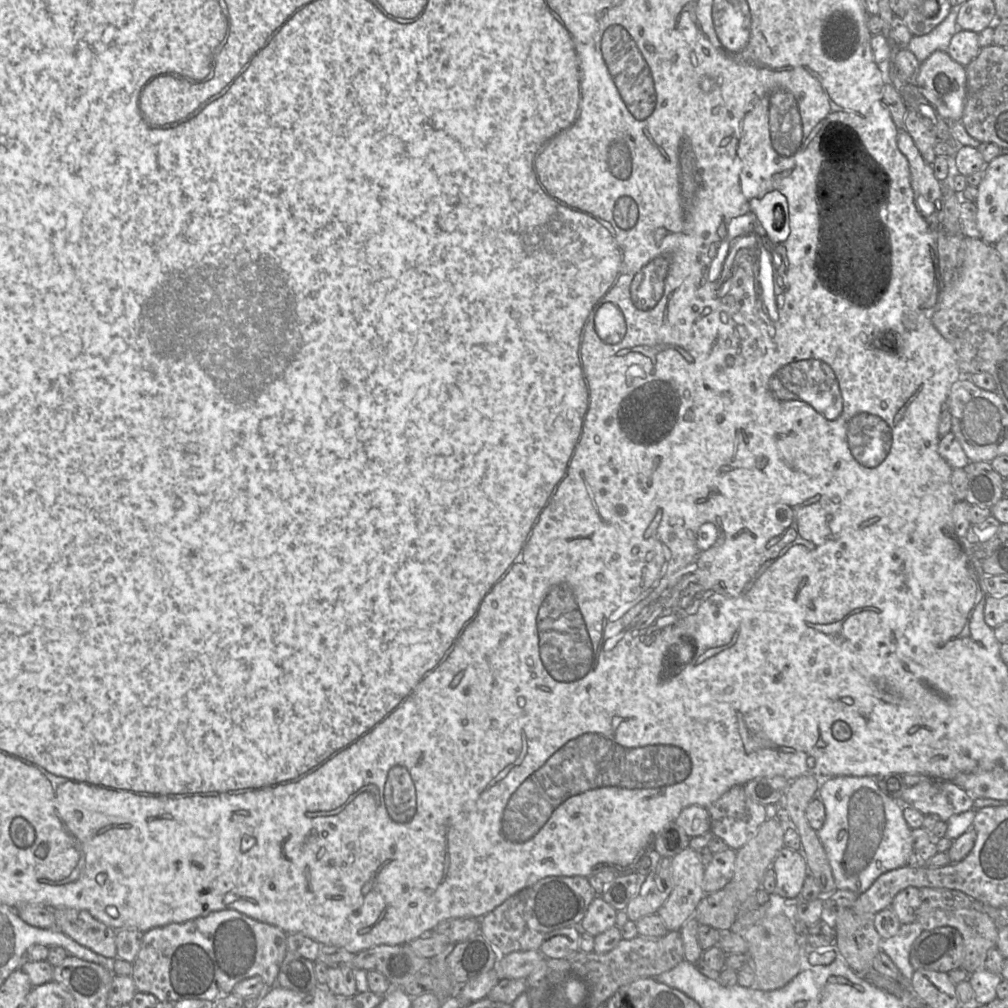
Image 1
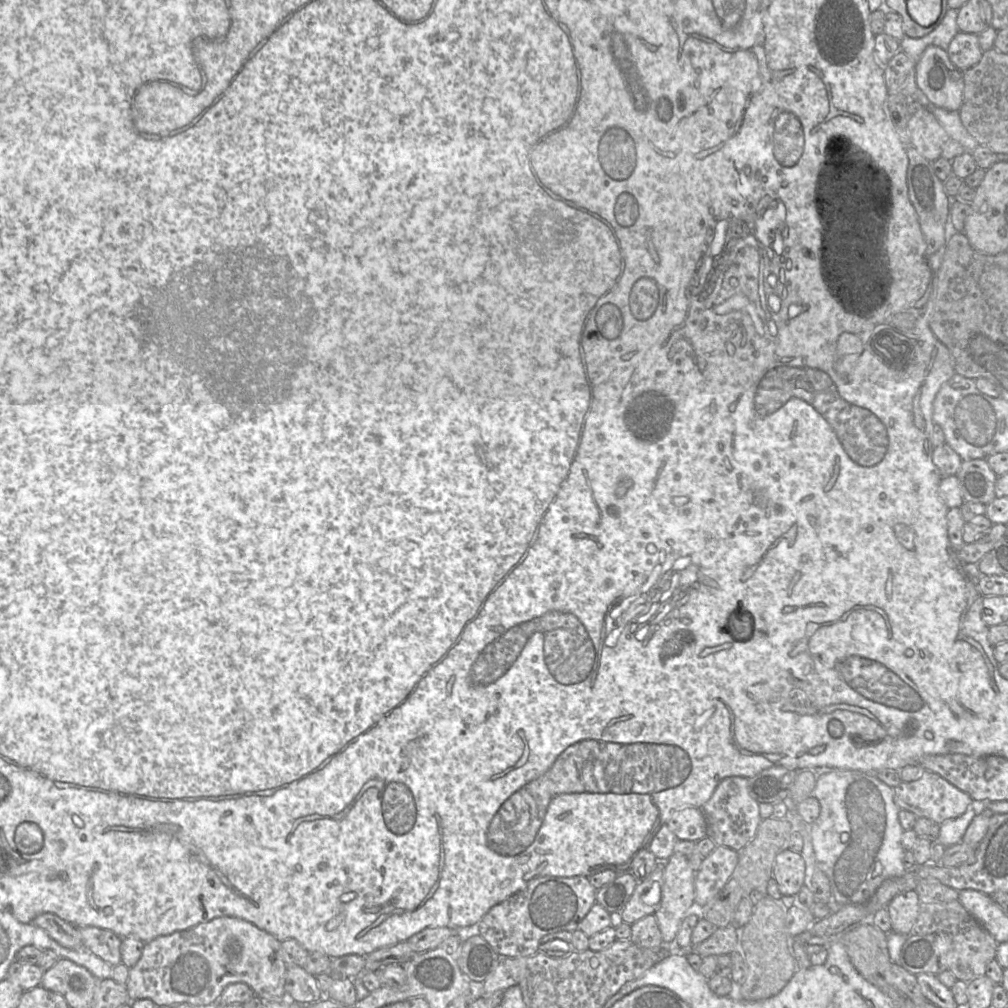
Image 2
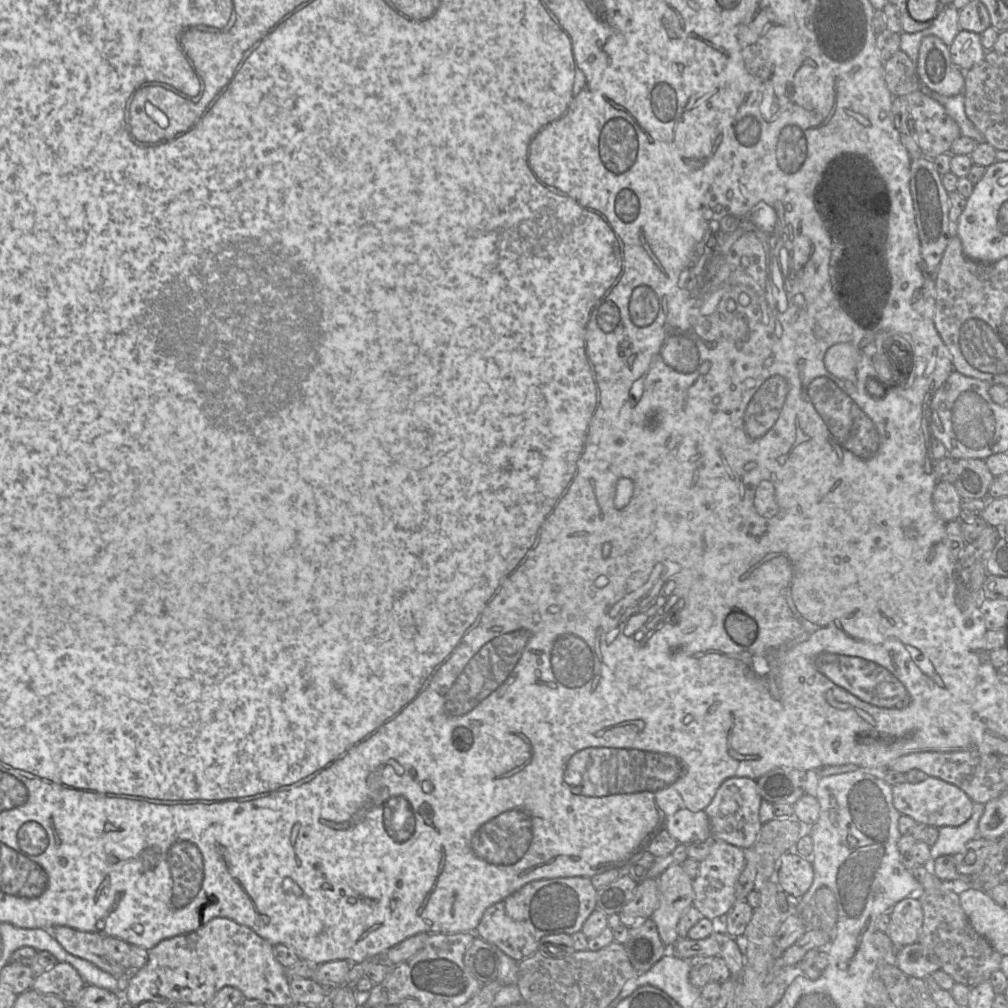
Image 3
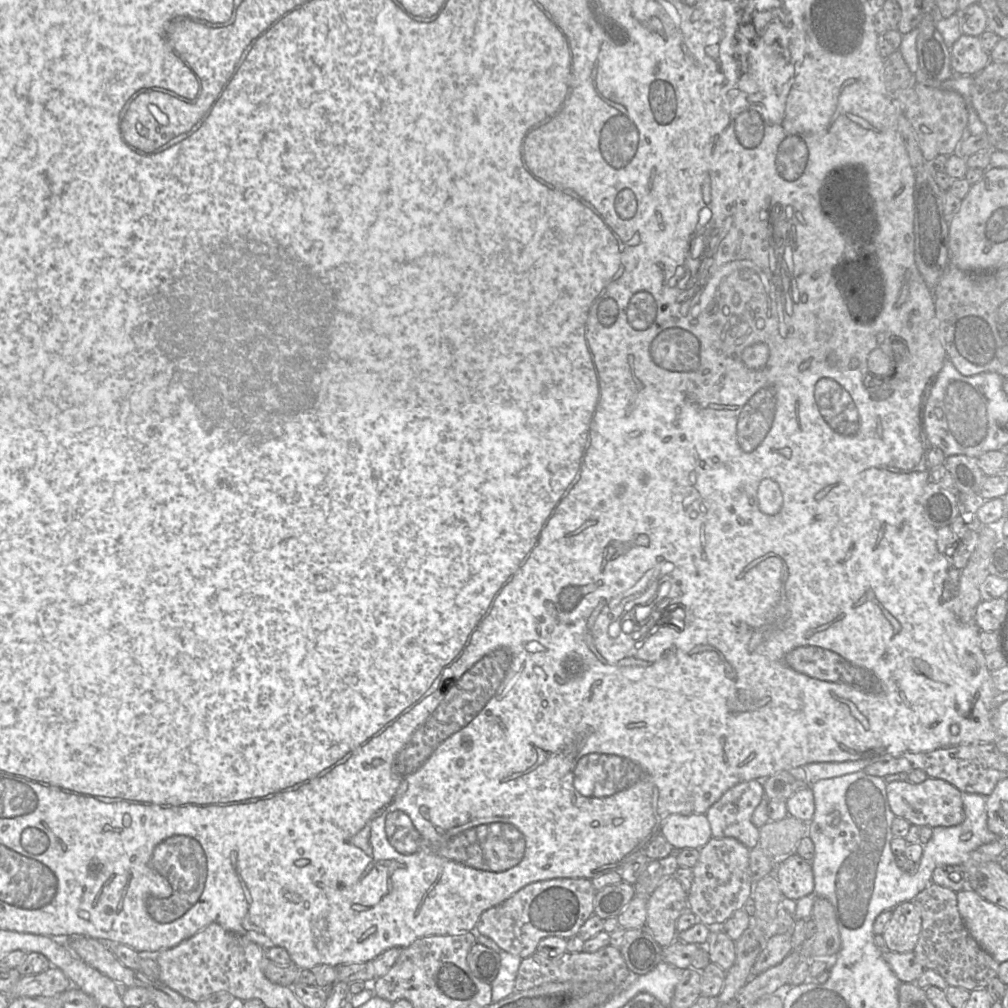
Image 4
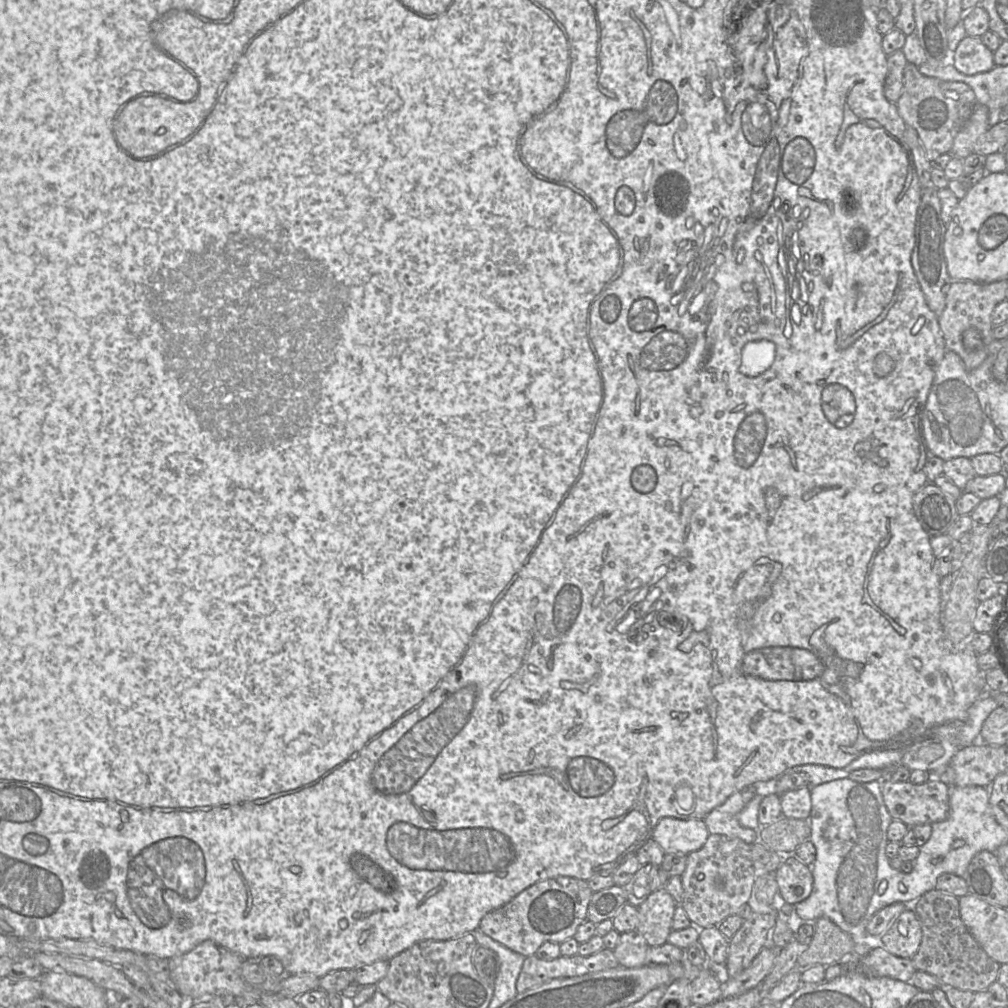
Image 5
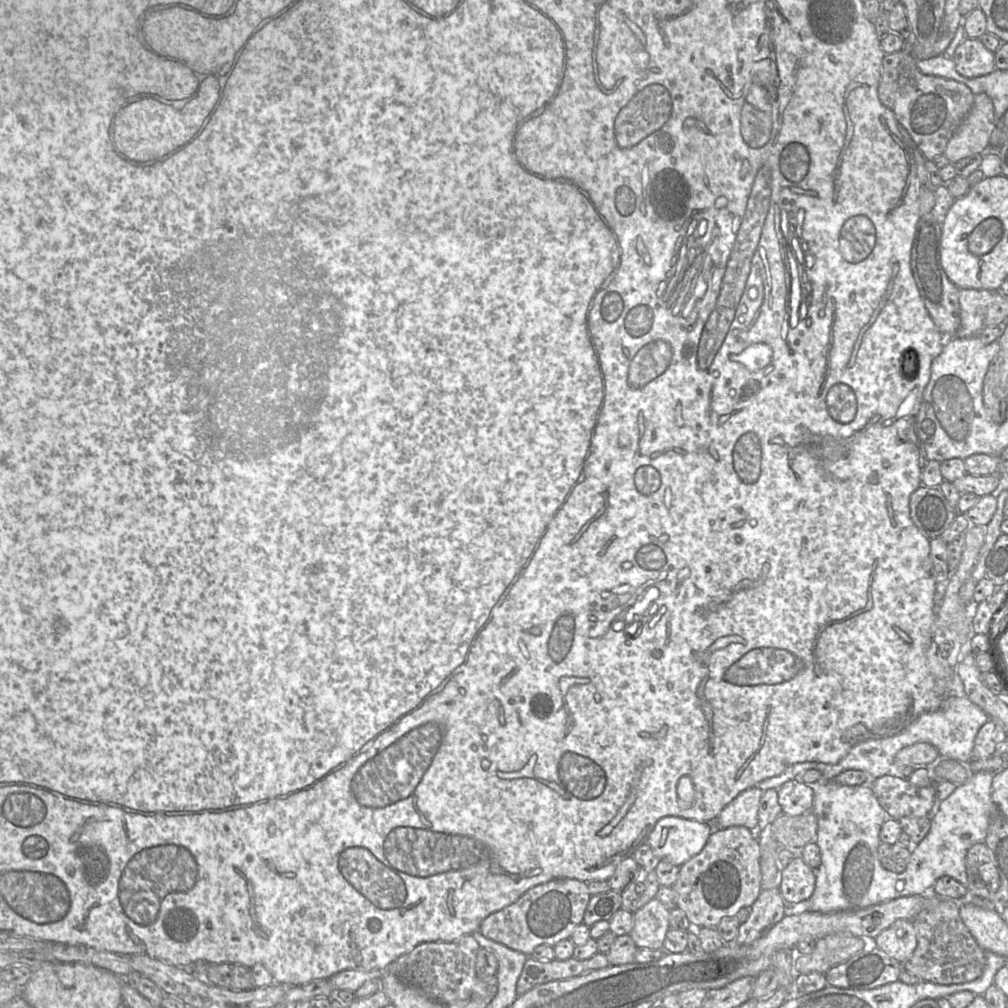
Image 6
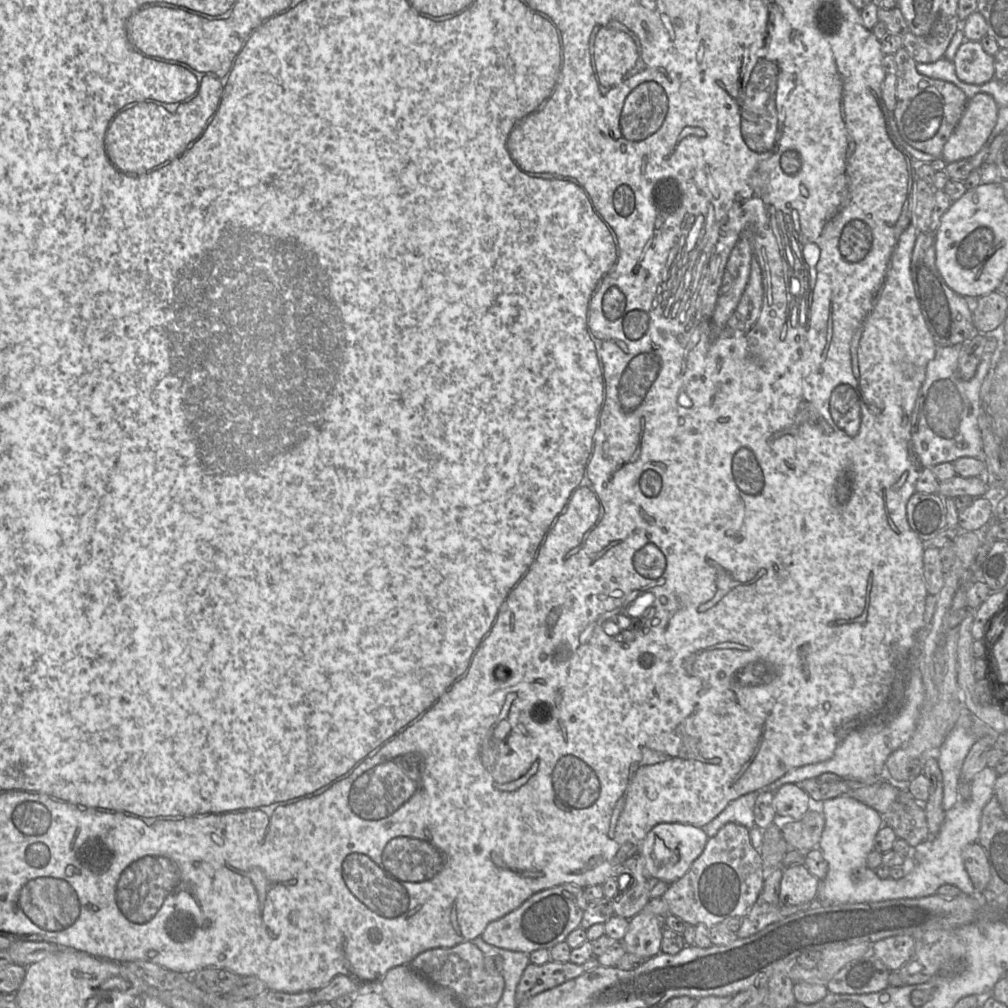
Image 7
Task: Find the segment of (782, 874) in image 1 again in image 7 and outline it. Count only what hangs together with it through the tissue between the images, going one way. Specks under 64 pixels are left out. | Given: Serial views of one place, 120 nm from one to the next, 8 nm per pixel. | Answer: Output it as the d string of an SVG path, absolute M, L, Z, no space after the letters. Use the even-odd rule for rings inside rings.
M803 865L785 868L780 883L781 905L801 905L815 900L820 880Z

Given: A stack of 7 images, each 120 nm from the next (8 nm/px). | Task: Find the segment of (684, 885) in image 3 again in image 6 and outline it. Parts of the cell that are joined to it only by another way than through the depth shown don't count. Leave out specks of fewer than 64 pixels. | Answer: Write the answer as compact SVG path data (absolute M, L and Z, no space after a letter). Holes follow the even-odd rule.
M655 897L633 913L634 923L629 935L637 948L663 948L670 929L669 914L670 911Z

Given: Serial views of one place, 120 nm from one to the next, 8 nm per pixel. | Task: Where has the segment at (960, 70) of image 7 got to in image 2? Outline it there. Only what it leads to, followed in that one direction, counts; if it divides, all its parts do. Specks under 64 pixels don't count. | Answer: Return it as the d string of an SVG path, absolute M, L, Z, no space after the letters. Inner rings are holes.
M959 31L950 42L947 53L951 62L965 72L979 63L984 51L978 35Z

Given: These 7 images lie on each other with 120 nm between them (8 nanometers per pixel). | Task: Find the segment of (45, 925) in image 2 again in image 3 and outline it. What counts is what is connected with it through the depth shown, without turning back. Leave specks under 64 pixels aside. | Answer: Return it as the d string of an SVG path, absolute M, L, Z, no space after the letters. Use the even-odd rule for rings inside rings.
M57 926L50 931L68 953L94 964L116 979L127 972L104 949L103 936L67 926Z

